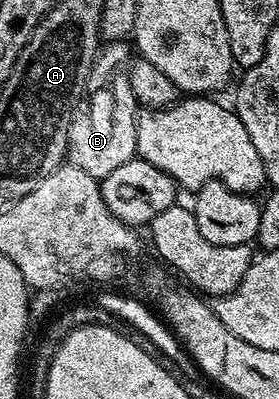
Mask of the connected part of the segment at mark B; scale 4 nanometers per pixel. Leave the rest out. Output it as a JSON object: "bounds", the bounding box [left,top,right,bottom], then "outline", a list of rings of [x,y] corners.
{"bounds":[66,40,137,179],"outline":[[[126,40],[104,44],[83,88],[83,98],[71,114],[66,160],[97,179],[107,177],[109,171],[117,171],[121,163],[129,163],[137,157],[137,102],[129,83],[132,60],[133,49]]]}

